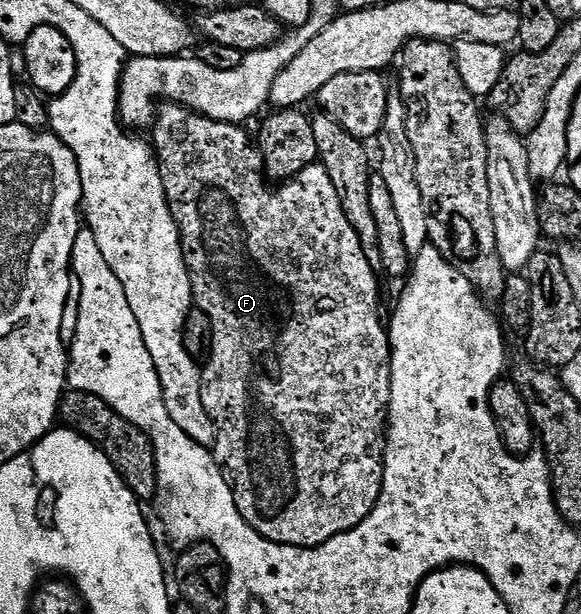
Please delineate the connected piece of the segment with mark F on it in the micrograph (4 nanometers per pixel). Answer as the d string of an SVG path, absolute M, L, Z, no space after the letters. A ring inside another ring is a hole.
M163 102L158 105L149 140L155 149L169 210L181 238L181 250L191 283L191 299L194 307L205 313L211 323L211 347L201 368L201 402L205 402L205 410L215 423L216 433L221 434L213 445L215 460L233 490L233 502L237 502L241 518L245 518L257 534L278 544L316 548L329 542L329 538L345 534L365 522L373 506L377 506L383 485L387 411L391 405L391 338L385 316L379 313L380 277L369 258L365 258L365 250L361 250L357 230L349 226L349 218L345 218L345 210L341 210L341 198L337 198L337 189L333 187L325 166L318 162L310 164L293 179L272 186L263 171L263 157L253 143L252 133L250 136L245 129L201 116L181 104Z

